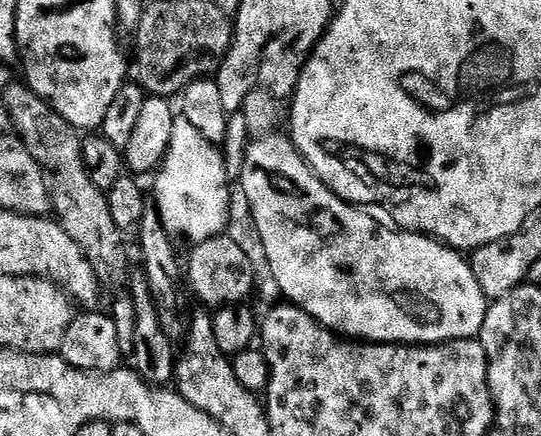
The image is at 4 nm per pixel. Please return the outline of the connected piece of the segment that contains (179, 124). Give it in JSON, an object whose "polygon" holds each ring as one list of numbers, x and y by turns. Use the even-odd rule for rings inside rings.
{"polygon":[[180,115,174,118,172,143,168,143,166,157,154,179,153,204,164,227,175,238,183,237,189,243,197,243,227,232,232,181,226,176,223,152,208,143,208,139]]}

